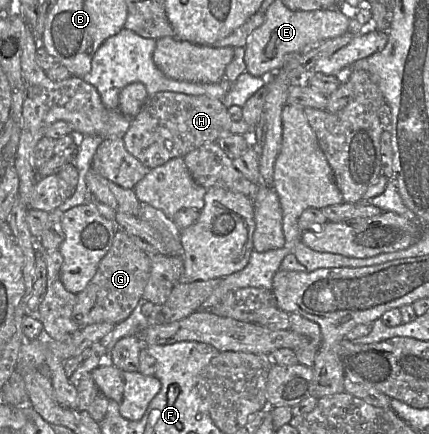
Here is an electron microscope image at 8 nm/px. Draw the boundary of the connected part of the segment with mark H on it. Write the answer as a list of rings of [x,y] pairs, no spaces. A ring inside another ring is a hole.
[[[161,91],[147,97],[123,137],[126,149],[149,169],[165,164],[176,157],[184,157],[192,150],[222,136],[240,134],[251,136],[251,128],[243,119],[232,120],[227,108],[216,98]]]

